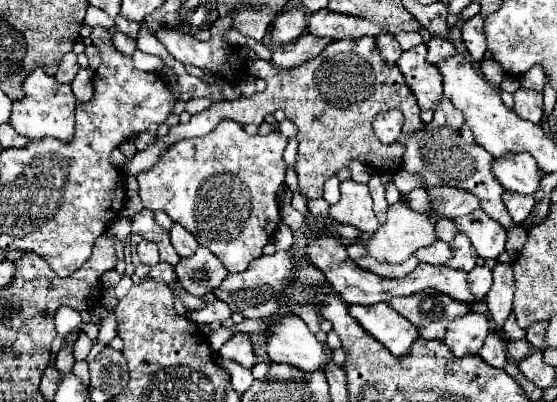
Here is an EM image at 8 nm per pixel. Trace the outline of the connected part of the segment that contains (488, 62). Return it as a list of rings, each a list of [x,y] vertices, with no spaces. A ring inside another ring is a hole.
[[[485,58],[483,62],[481,62],[481,72],[483,72],[483,76],[491,82],[491,84],[495,84],[495,86],[499,86],[501,84],[501,80],[505,78],[505,72],[501,70],[501,66],[493,60],[493,58]]]

